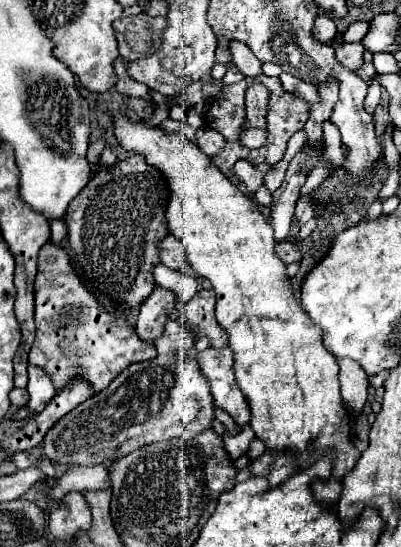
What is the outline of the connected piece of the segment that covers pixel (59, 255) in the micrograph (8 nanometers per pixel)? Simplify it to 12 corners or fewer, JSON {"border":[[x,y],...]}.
{"border":[[40,248],[30,364],[100,392],[156,358],[124,316]]}

